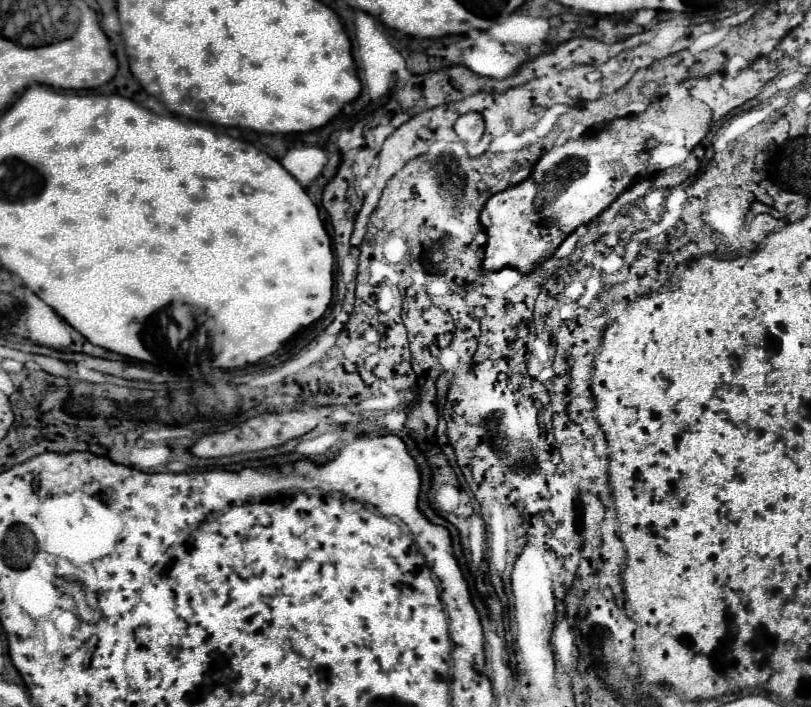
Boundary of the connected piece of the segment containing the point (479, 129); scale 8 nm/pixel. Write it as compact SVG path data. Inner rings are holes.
M467 112L459 116L455 122L455 134L467 144L477 144L483 132L485 132L485 122L483 116L479 116L477 112Z

